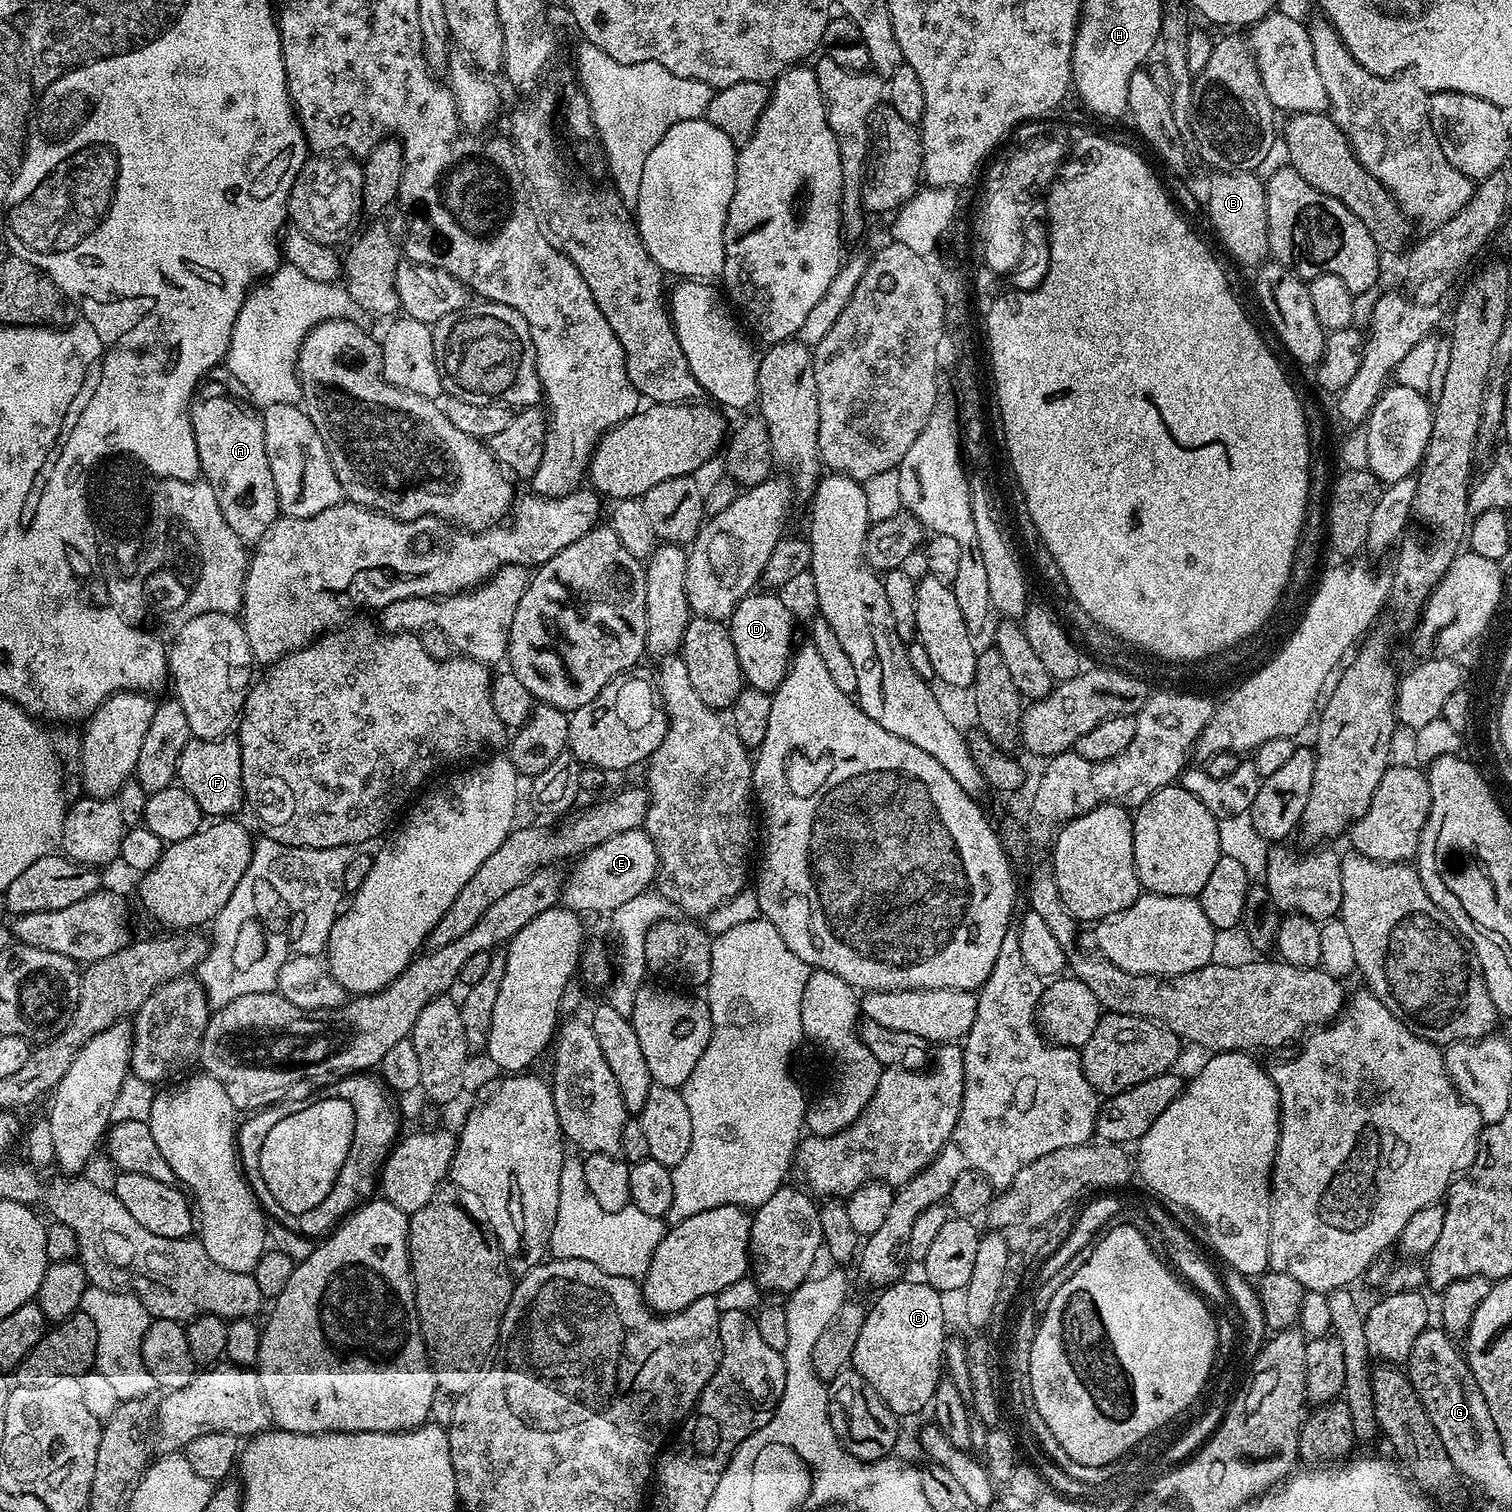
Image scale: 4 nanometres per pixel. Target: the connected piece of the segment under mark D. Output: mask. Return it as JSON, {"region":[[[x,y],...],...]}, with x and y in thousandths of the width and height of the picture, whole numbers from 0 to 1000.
{"region":[[[508,390],[503,391],[489,396],[481,413],[493,453],[510,459],[515,456],[515,454],[517,454],[521,441],[524,440],[524,420],[526,418],[526,413],[524,411],[523,403],[513,395],[515,394]]]}

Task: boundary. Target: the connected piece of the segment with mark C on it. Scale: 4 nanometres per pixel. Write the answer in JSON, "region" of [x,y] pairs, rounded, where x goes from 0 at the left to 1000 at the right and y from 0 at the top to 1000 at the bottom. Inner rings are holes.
{"region":[[[601,845],[587,850],[581,855],[579,863],[574,865],[567,890],[565,890],[563,904],[566,905],[586,927],[593,937],[603,937],[616,929],[623,912],[622,901],[624,899],[623,856],[612,848],[605,849]]]}

